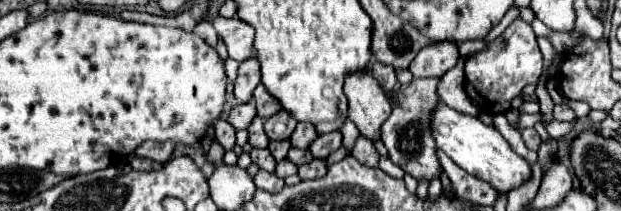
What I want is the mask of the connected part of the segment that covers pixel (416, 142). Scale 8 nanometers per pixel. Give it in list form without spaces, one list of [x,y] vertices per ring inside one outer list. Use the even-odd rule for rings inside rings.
[[[412,79],[408,85],[398,89],[396,107],[392,109],[392,115],[384,121],[380,129],[380,139],[388,149],[390,159],[400,165],[406,173],[410,173],[416,179],[428,179],[440,175],[440,161],[436,157],[436,143],[430,133],[430,117],[440,101],[436,93],[438,79]]]

